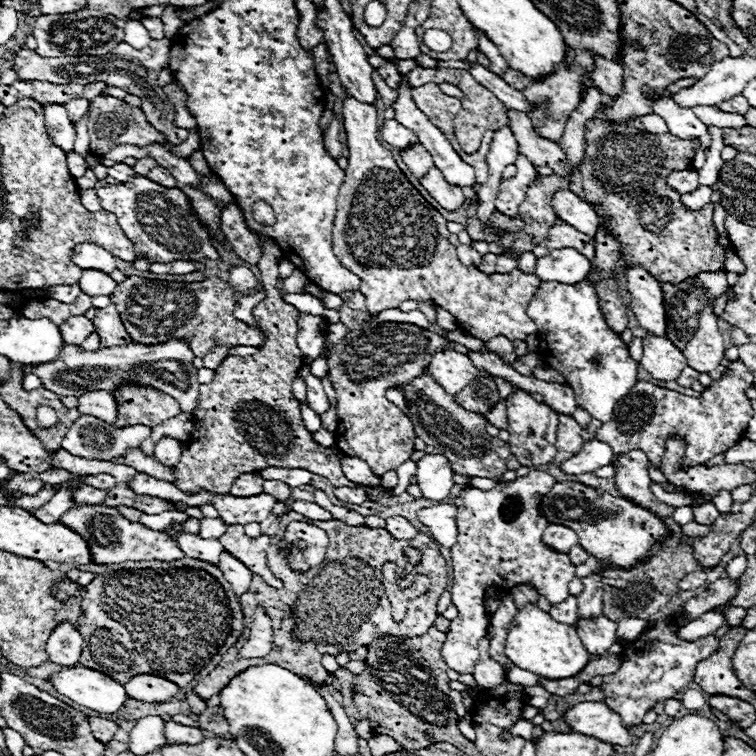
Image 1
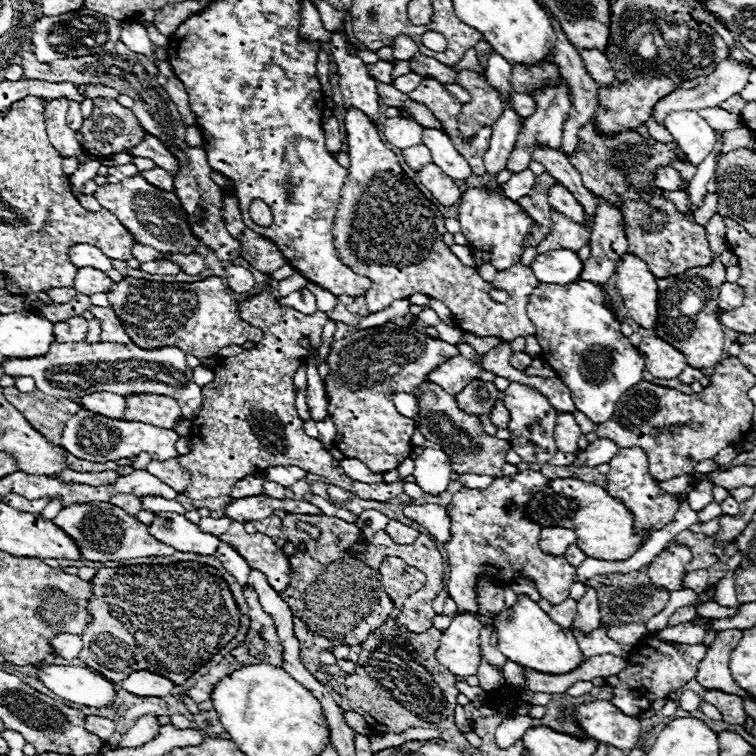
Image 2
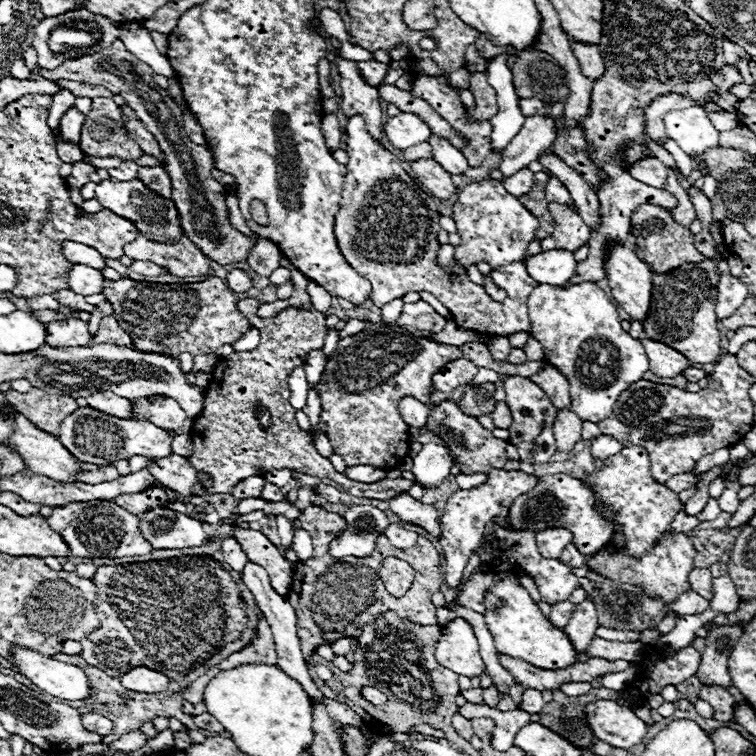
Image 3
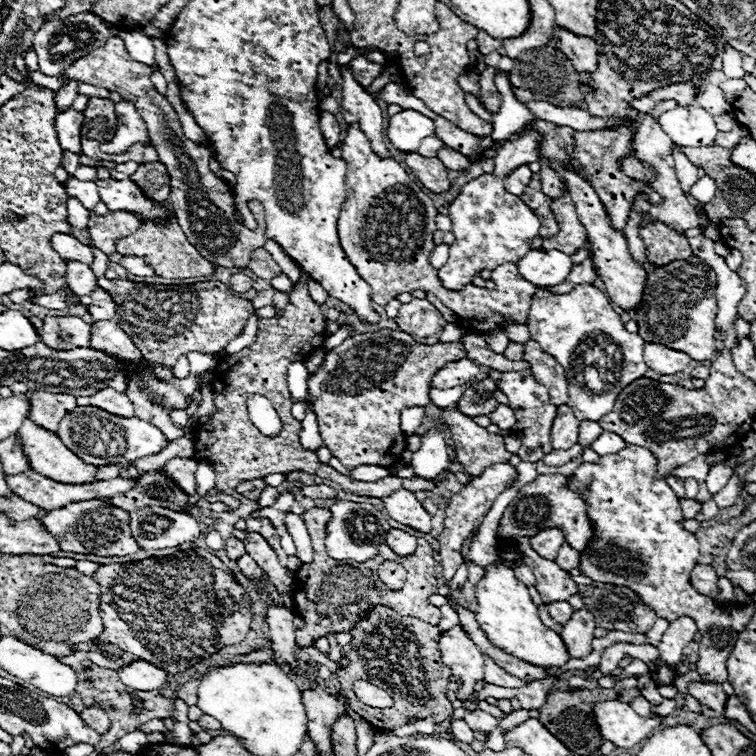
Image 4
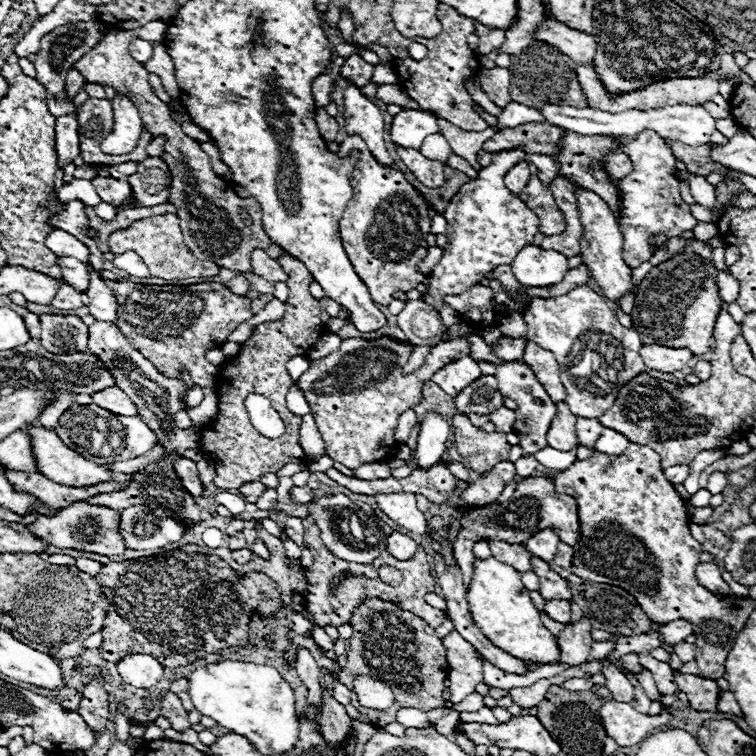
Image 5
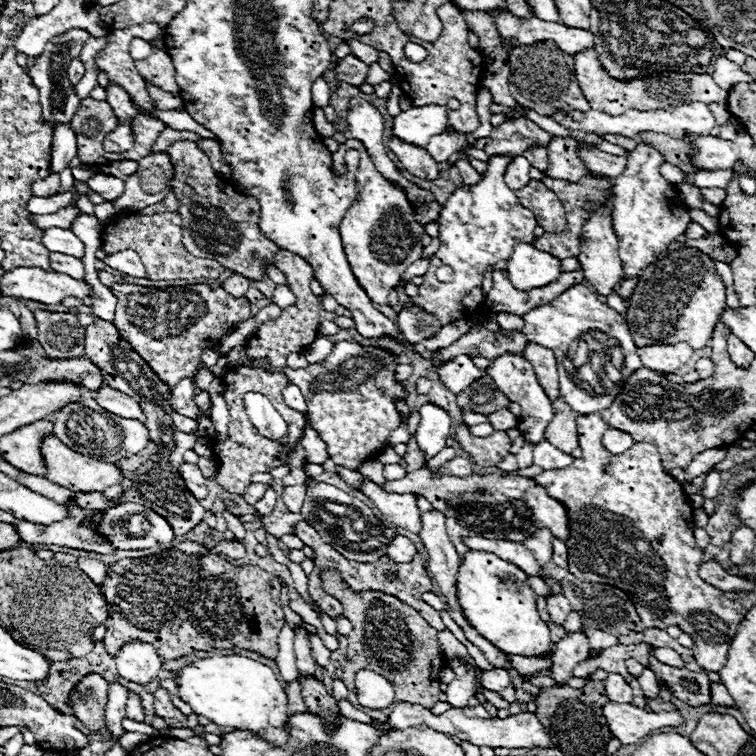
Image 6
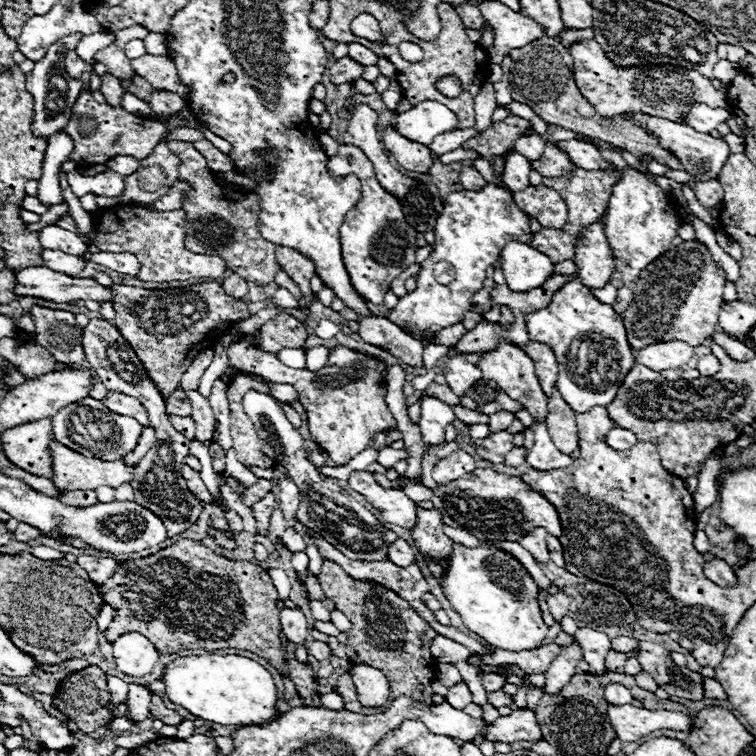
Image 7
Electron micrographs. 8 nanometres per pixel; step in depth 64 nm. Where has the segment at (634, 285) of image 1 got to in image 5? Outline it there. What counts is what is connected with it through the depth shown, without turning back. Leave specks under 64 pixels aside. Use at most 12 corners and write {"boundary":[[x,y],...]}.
{"boundary":[[588,188],[576,200],[580,254],[604,296],[634,292],[624,238],[608,204]]}

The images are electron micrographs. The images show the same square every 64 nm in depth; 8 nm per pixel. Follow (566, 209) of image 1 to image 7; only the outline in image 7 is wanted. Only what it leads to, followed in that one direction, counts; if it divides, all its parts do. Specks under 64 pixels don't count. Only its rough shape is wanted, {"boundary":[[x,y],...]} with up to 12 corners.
{"boundary":[[536,134],[516,142],[516,152],[528,160],[540,160],[546,142]]}

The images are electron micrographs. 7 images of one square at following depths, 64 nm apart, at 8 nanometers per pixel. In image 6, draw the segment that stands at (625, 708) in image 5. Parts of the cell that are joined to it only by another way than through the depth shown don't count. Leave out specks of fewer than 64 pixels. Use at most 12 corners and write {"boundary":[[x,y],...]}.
{"boundary":[[608,702],[602,710],[620,744],[638,744],[656,728],[682,724],[678,712],[648,712]]}

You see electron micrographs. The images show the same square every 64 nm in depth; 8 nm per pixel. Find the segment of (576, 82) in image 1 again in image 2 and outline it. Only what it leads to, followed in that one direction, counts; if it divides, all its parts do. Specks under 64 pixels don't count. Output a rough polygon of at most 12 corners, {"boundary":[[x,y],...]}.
{"boundary":[[566,80],[530,96],[536,110],[526,118],[508,168],[530,164],[532,144],[560,148],[572,106]]}

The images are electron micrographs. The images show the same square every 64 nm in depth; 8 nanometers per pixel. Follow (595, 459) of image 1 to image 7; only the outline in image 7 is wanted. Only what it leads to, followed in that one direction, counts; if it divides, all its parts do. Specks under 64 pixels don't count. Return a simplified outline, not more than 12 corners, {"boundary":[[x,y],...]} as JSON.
{"boundary":[[612,428],[606,434],[608,446],[628,450],[636,436],[624,428]]}

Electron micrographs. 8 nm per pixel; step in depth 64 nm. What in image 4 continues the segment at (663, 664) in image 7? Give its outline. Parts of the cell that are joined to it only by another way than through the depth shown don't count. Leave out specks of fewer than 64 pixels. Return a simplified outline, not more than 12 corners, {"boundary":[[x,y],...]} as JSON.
{"boundary":[[692,682],[690,694],[704,714],[724,718],[728,694],[722,684]]}

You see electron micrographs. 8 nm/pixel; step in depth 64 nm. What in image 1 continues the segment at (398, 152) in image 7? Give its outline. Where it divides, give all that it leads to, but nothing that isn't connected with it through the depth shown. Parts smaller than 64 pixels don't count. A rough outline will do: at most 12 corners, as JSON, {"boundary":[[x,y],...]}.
{"boundary":[[430,168],[422,186],[446,210],[466,204],[462,190]]}

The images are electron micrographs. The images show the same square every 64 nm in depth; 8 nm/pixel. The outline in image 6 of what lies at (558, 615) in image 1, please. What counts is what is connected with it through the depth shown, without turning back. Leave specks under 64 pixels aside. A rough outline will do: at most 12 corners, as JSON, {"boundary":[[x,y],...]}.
{"boundary":[[563,595],[546,598],[550,620],[562,625],[572,610]]}

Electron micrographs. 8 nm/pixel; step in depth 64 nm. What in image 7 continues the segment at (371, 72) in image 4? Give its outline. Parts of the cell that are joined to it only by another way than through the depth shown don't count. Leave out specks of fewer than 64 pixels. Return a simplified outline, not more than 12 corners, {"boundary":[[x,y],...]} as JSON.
{"boundary":[[346,56],[330,66],[330,82],[352,84],[364,66]]}

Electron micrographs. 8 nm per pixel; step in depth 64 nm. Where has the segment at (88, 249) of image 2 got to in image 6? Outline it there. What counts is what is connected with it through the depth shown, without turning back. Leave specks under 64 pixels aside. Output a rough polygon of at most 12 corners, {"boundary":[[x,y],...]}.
{"boundary":[[44,230],[50,252],[84,258],[84,244],[70,230]]}

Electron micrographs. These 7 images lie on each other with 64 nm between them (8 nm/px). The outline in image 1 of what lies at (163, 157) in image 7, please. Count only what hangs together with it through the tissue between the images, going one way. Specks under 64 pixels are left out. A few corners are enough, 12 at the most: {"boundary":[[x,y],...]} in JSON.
{"boundary":[[162,166],[152,168],[146,174],[156,184],[174,188],[176,180],[168,168]]}

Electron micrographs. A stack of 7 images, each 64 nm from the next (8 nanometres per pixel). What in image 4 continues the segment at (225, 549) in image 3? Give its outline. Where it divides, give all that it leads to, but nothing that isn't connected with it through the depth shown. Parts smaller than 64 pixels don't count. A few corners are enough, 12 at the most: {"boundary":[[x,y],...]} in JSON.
{"boundary":[[238,538],[226,540],[226,554],[232,562],[242,558],[244,542]]}

